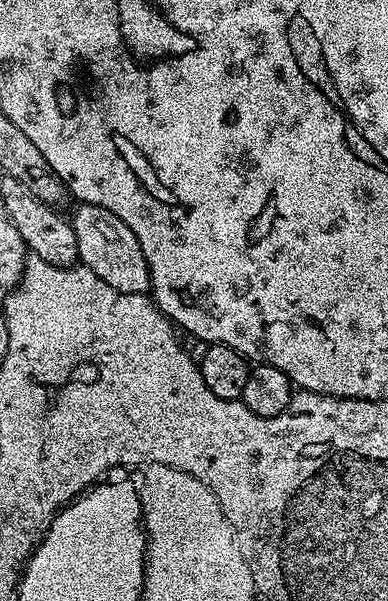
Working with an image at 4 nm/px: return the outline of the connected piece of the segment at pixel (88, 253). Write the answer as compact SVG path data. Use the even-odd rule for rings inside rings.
M85 202L79 203L75 208L77 210L70 214L70 221L76 241L77 259L87 270L94 272L94 276L98 276L98 280L106 280L106 284L110 284L110 288L114 288L118 292L148 294L152 289L150 268L146 264L142 244L138 244L138 236L134 236L134 232L130 232L130 228L126 224L122 224L122 220L118 220L118 216L114 216L114 212L110 212L106 208L91 206Z

